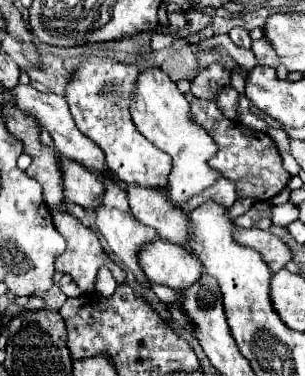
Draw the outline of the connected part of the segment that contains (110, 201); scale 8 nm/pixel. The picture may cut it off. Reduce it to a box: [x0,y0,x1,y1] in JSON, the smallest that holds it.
[96,180,158,288]

